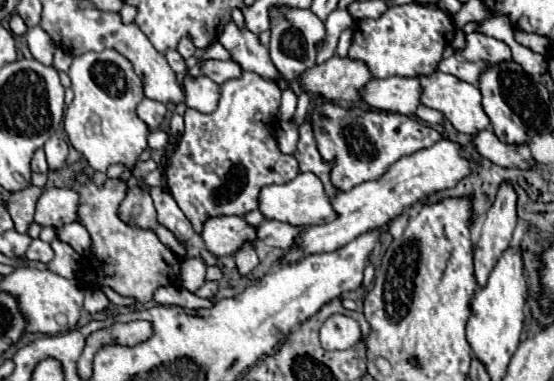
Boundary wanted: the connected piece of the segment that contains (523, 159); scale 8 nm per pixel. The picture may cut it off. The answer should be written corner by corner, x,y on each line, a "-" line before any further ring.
489,128
473,134
471,138
473,138
477,152
497,166
505,166
505,168
533,166
533,158
529,156
527,144
505,144

